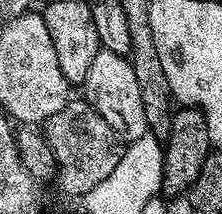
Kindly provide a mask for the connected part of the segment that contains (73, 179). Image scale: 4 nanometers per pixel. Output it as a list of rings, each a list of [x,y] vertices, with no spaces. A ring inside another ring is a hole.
[[[71,99],[44,123],[44,136],[58,161],[56,182],[70,197],[81,198],[96,183],[104,183],[120,163],[124,145],[116,131],[85,99]]]

